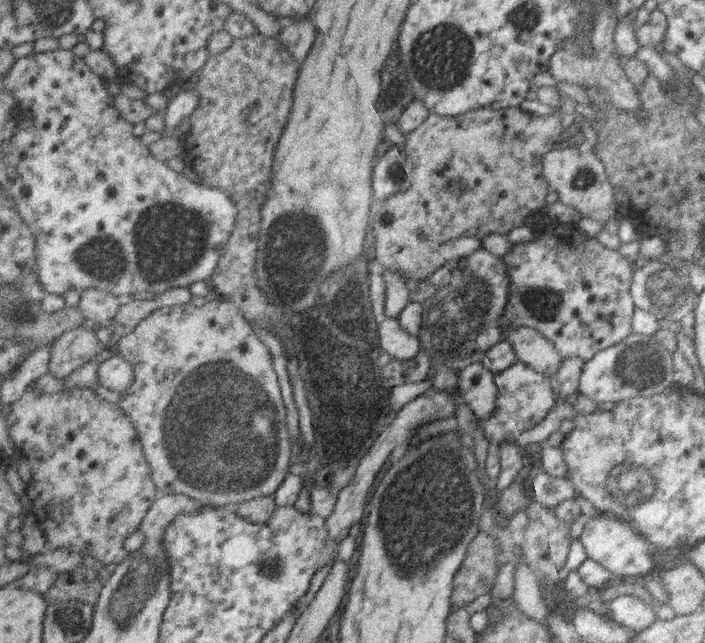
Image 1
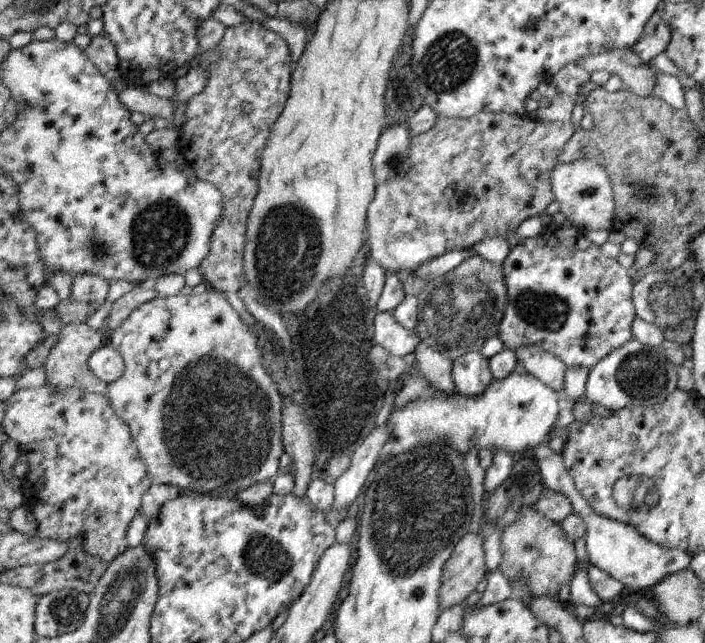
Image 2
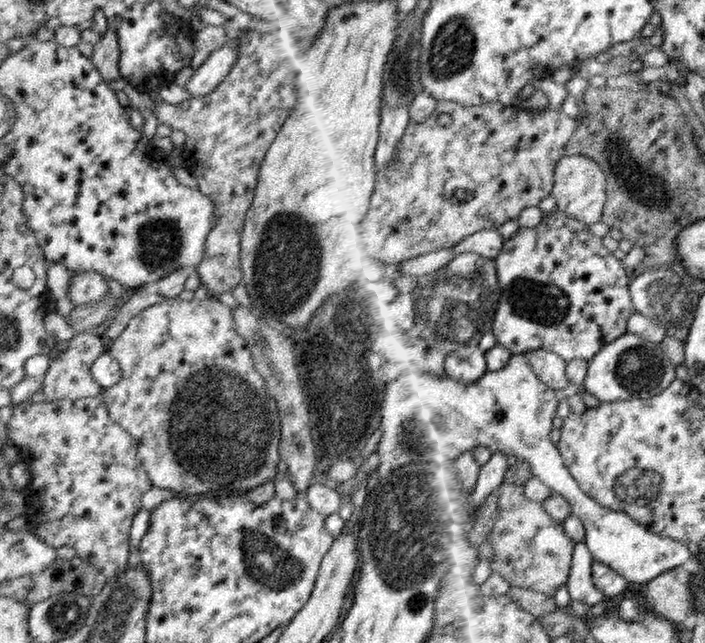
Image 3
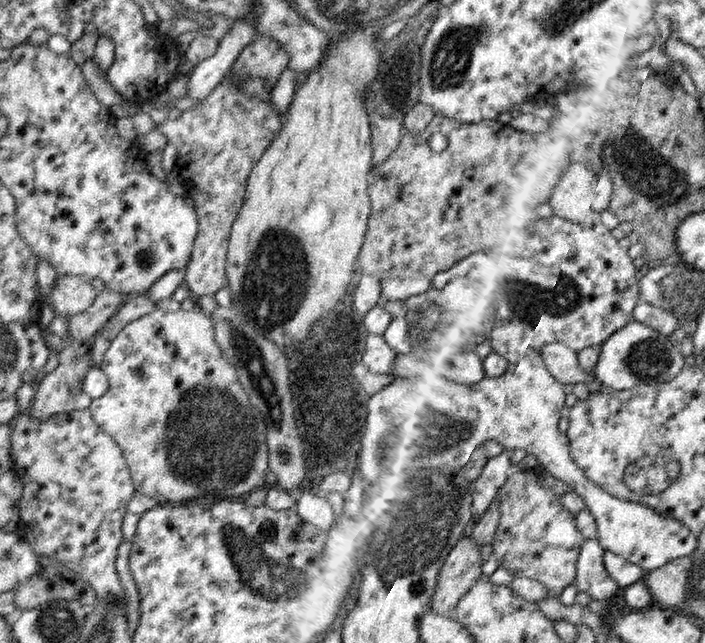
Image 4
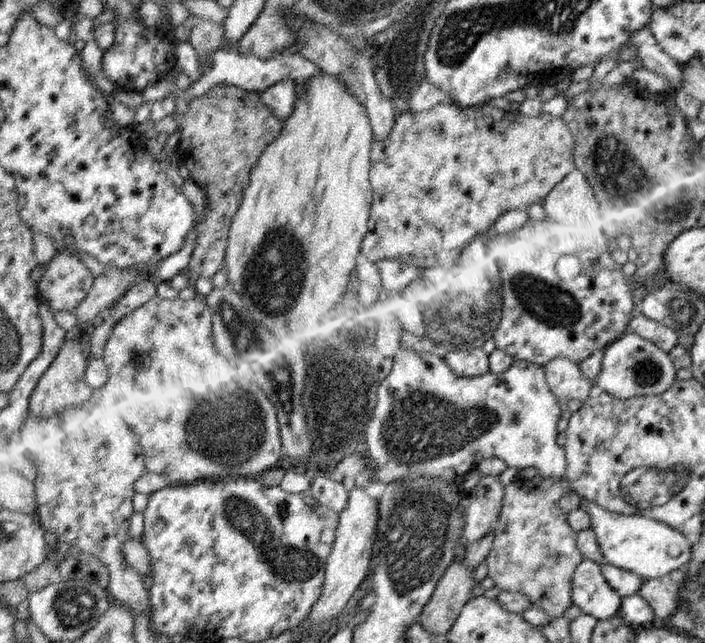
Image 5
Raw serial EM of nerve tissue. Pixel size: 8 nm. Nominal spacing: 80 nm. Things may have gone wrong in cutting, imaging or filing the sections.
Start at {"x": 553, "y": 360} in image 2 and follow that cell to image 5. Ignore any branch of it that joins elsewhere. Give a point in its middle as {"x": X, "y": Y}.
{"x": 566, "y": 380}

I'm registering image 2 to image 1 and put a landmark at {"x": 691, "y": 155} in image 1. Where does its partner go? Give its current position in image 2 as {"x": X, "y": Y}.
{"x": 695, "y": 164}

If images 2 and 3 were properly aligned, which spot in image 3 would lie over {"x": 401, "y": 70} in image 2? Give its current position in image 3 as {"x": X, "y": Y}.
{"x": 399, "y": 65}

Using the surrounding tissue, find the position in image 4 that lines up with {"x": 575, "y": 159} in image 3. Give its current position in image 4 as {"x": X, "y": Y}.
{"x": 575, "y": 165}

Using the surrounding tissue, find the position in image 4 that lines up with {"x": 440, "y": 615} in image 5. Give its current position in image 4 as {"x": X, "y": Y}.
{"x": 442, "y": 602}

